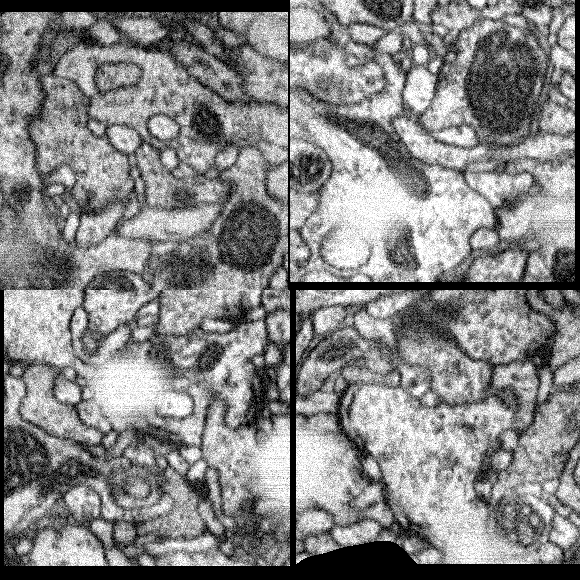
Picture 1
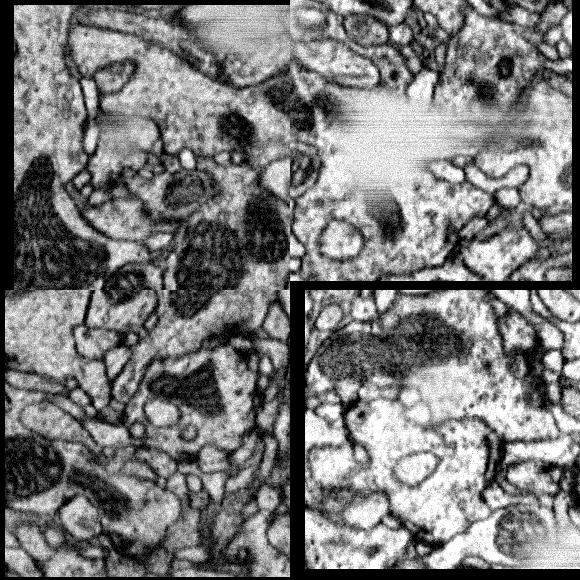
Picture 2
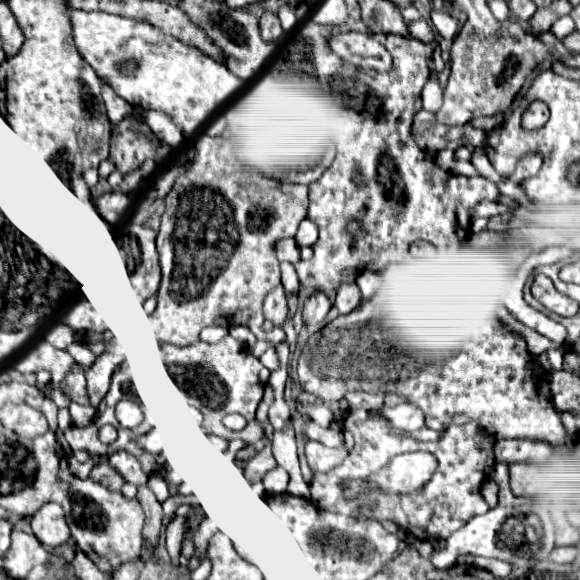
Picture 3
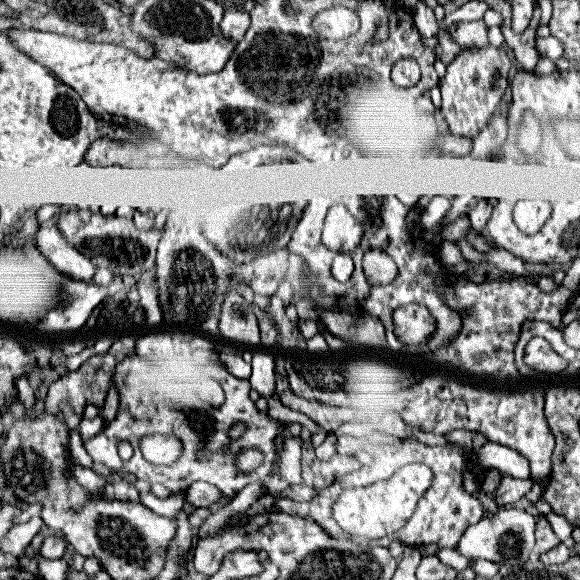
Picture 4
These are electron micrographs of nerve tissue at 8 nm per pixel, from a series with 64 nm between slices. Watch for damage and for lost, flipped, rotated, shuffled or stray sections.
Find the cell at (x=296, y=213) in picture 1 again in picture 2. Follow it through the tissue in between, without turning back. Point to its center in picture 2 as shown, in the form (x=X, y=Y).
(x=226, y=281)

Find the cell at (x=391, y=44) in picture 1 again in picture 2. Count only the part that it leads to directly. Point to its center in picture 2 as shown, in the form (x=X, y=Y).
(x=402, y=36)

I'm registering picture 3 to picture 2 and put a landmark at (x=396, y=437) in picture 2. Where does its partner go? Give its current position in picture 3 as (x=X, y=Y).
(x=389, y=437)

